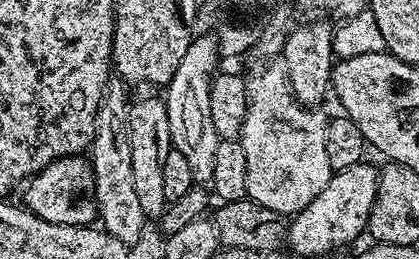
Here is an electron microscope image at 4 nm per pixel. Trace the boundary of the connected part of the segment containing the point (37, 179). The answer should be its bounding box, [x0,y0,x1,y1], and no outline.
[24,155,98,226]

